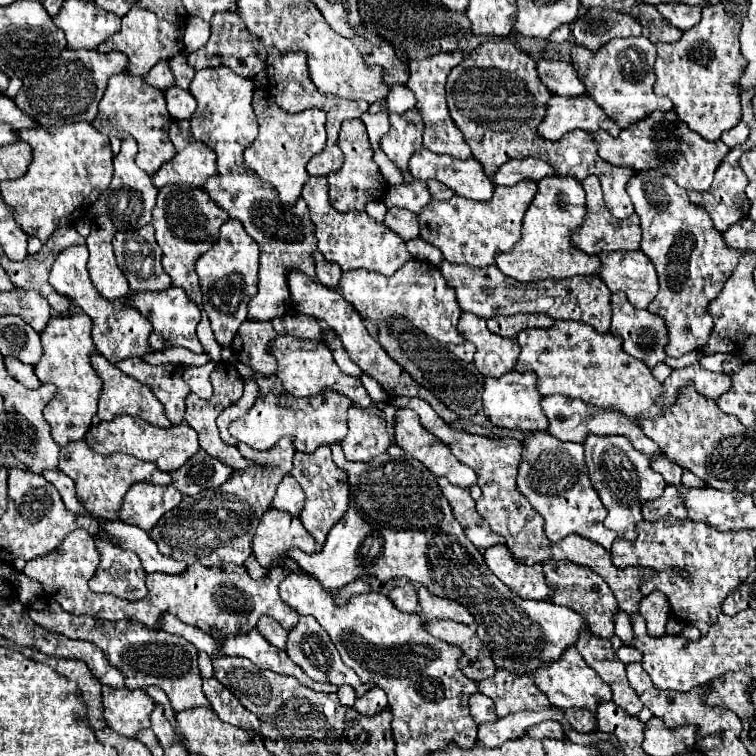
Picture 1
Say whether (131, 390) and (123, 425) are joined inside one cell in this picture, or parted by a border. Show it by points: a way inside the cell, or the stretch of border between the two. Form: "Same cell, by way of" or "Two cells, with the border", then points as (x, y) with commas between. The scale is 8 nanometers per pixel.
Two cells, with the border (101, 421), (109, 421), (123, 414), (130, 414), (135, 418), (142, 418), (155, 426), (172, 428), (174, 425)

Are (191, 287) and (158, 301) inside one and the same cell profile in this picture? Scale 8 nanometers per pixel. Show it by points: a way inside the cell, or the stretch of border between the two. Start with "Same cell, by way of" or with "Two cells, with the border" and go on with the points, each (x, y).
Two cells, with the border (172, 285), (183, 289), (187, 296), (193, 302), (196, 302), (200, 308), (200, 322), (196, 327), (196, 333), (203, 345), (204, 351)

